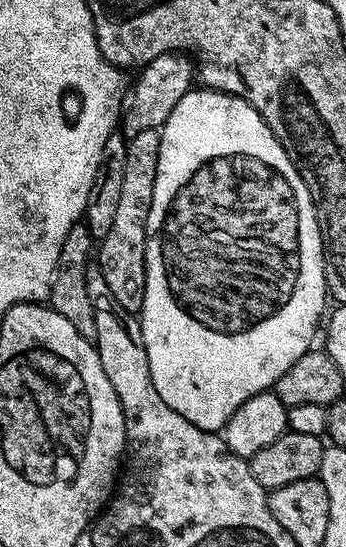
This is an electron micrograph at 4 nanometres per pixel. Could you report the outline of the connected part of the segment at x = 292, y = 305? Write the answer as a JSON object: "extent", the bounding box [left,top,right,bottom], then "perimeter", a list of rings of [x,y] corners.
{"extent":[140,88,328,432],"perimeter":[[[192,88],[172,108],[168,120],[160,127],[160,156],[156,164],[156,188],[152,188],[152,208],[148,212],[146,229],[146,287],[140,311],[142,339],[148,352],[148,368],[152,372],[152,384],[160,392],[160,400],[168,404],[184,420],[196,424],[196,428],[218,432],[226,421],[252,396],[271,389],[292,364],[300,360],[315,345],[314,333],[319,333],[320,323],[327,313],[328,254],[324,249],[324,226],[310,189],[304,184],[300,172],[292,164],[288,152],[276,140],[272,128],[242,98],[235,94],[221,94],[218,90]]]}

